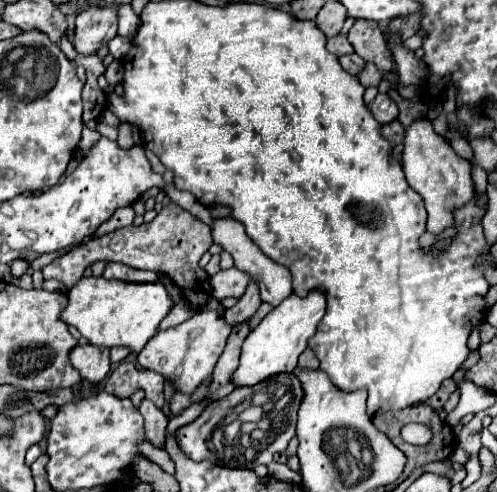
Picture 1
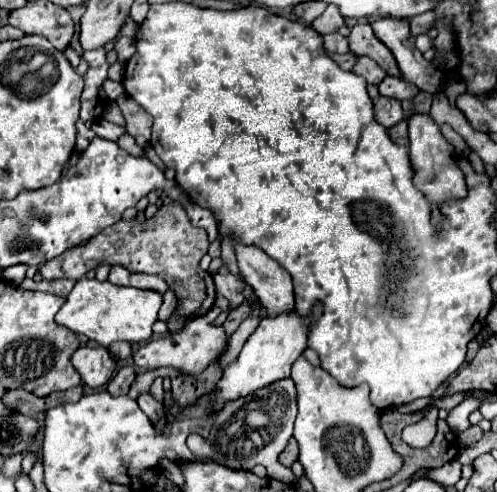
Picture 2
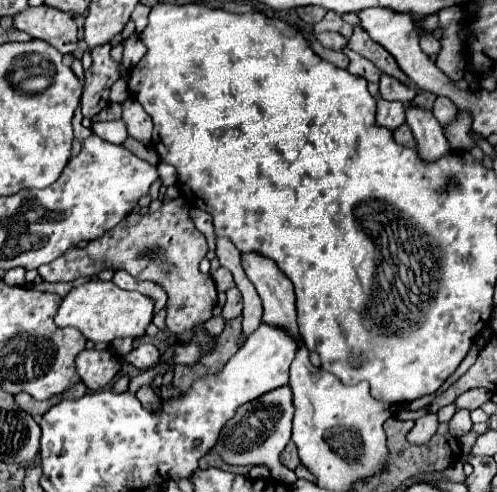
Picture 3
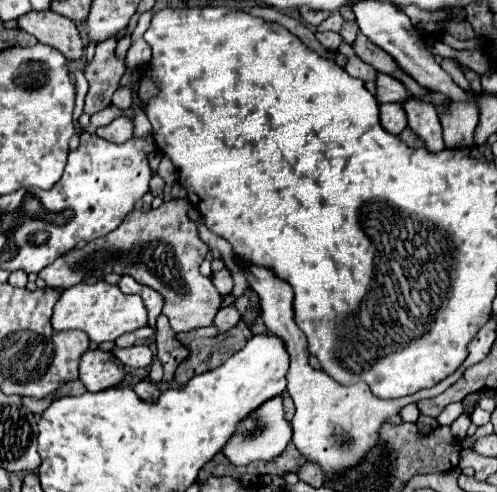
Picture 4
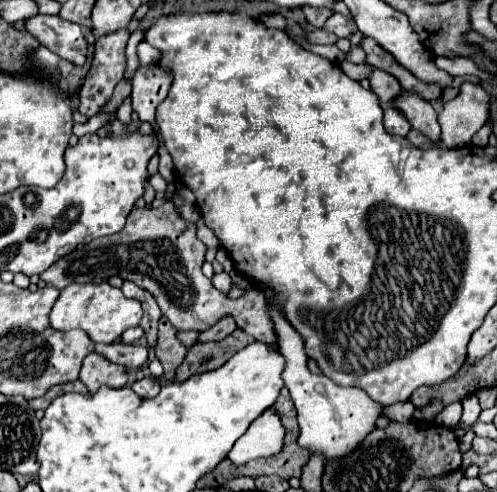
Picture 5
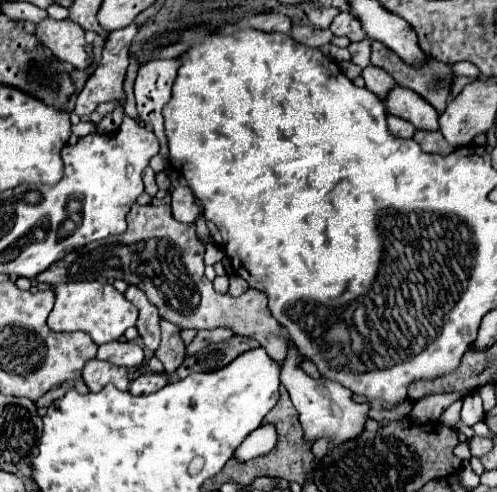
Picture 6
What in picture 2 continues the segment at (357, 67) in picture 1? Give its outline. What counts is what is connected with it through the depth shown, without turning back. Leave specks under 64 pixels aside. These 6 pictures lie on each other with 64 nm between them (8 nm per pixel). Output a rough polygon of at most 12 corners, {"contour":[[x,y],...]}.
{"contour":[[352,52],[330,54],[342,70],[352,70],[354,60]]}

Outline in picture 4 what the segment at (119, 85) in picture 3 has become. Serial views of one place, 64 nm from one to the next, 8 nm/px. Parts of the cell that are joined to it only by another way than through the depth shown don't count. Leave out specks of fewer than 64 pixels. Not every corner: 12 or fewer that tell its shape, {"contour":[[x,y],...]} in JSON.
{"contour":[[118,88],[112,104],[128,110],[132,104],[132,90]]}

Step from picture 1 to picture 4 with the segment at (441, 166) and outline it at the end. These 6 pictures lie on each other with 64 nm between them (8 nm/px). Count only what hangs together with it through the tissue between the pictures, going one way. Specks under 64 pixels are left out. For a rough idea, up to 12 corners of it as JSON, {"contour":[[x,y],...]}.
{"contour":[[404,102],[408,126],[430,152],[444,150],[438,112],[430,102]]}

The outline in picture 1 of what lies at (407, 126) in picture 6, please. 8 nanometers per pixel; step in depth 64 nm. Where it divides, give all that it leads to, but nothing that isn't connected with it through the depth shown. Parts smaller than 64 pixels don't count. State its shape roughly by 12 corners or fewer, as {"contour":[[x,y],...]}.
{"contour":[[378,94],[370,110],[380,124],[398,118],[398,106],[388,94]]}

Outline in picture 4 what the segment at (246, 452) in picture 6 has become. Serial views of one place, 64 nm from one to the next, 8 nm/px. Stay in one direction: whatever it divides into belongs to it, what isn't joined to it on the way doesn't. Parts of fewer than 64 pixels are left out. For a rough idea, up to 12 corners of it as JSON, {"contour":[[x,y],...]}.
{"contour":[[282,396],[237,426],[224,446],[234,466],[272,460],[292,438]]}

